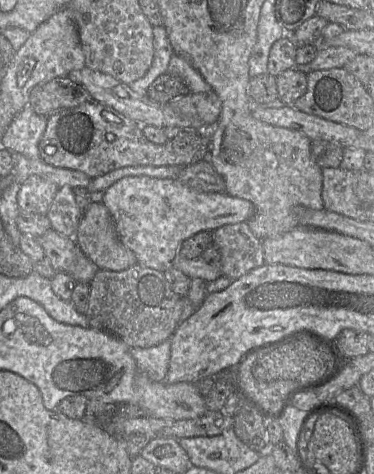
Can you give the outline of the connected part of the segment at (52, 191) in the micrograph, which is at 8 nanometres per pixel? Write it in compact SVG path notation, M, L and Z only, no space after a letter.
M29 176L18 192L18 204L21 213L46 215L54 201L59 187L40 176Z

